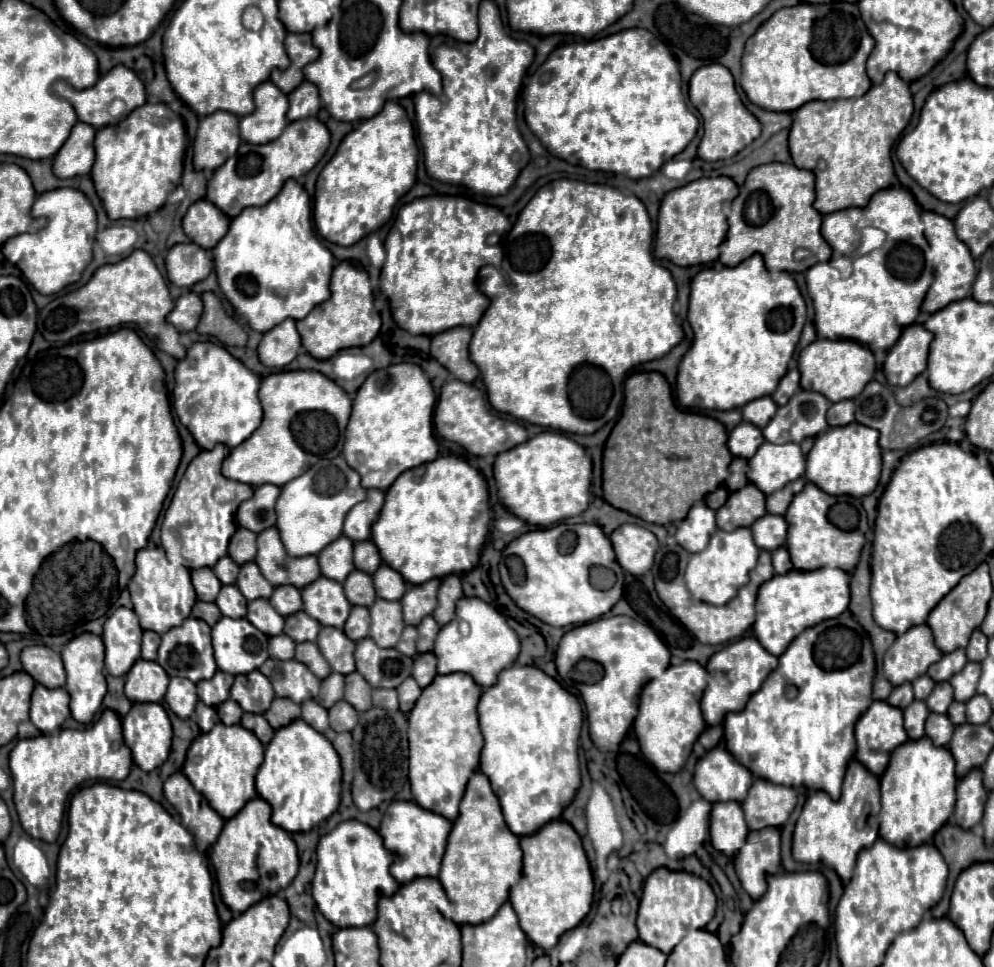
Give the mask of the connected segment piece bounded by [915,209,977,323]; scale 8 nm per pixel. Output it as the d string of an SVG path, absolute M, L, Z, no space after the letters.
M921 209L921 225L923 225L923 237L925 237L925 245L923 245L925 265L927 265L927 271L931 271L931 267L933 267L933 275L931 275L931 285L919 307L919 315L917 315L915 323L924 323L935 311L947 307L953 301L969 297L971 283L975 281L975 273L977 273L971 251L961 239L957 239L951 219L939 215L939 213Z

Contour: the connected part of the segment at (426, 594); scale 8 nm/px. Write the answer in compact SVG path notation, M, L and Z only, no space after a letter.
M431 579L421 585L409 585L401 605L403 605L403 619L407 625L419 625L419 621L433 613L437 607L437 589L439 589L439 579Z

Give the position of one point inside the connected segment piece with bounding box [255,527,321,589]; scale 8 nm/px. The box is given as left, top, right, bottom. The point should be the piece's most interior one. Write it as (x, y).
(280, 569)

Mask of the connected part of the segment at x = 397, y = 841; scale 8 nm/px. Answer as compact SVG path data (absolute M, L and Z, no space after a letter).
M393 801L381 819L379 835L383 837L385 847L397 855L397 861L391 865L391 875L397 879L397 883L407 883L423 875L437 877L449 831L451 821L447 817L427 811L415 801Z

